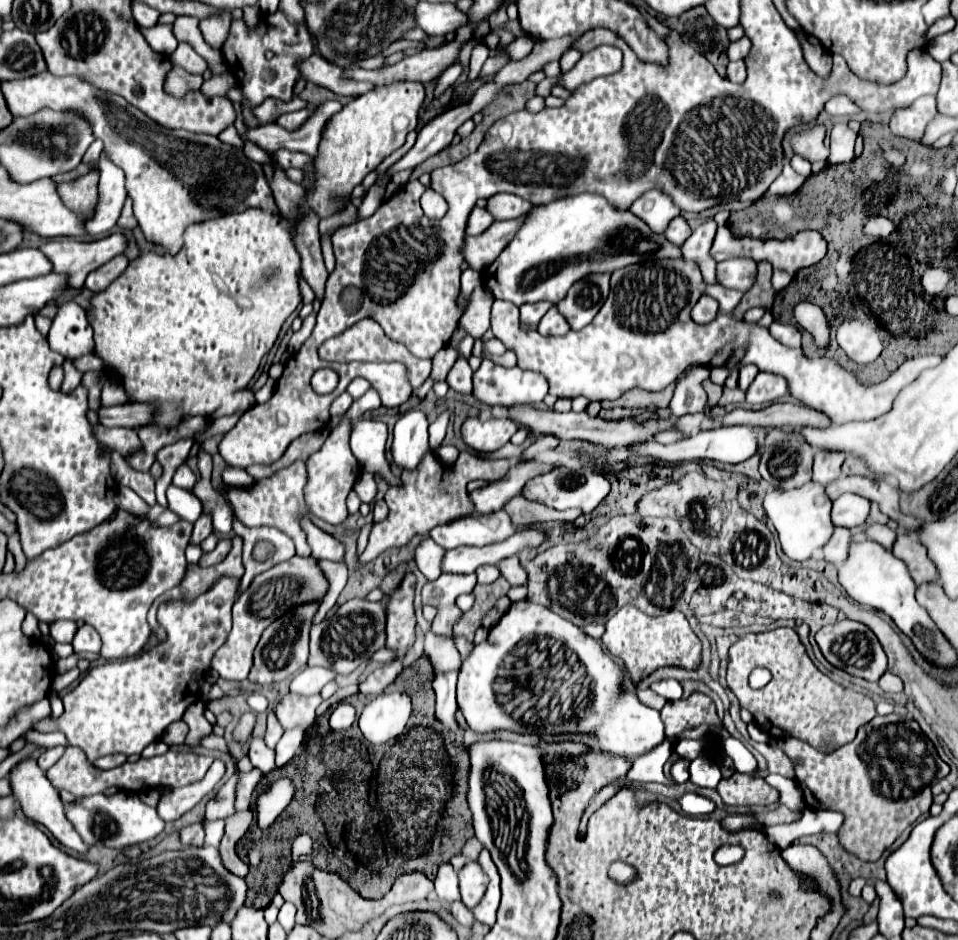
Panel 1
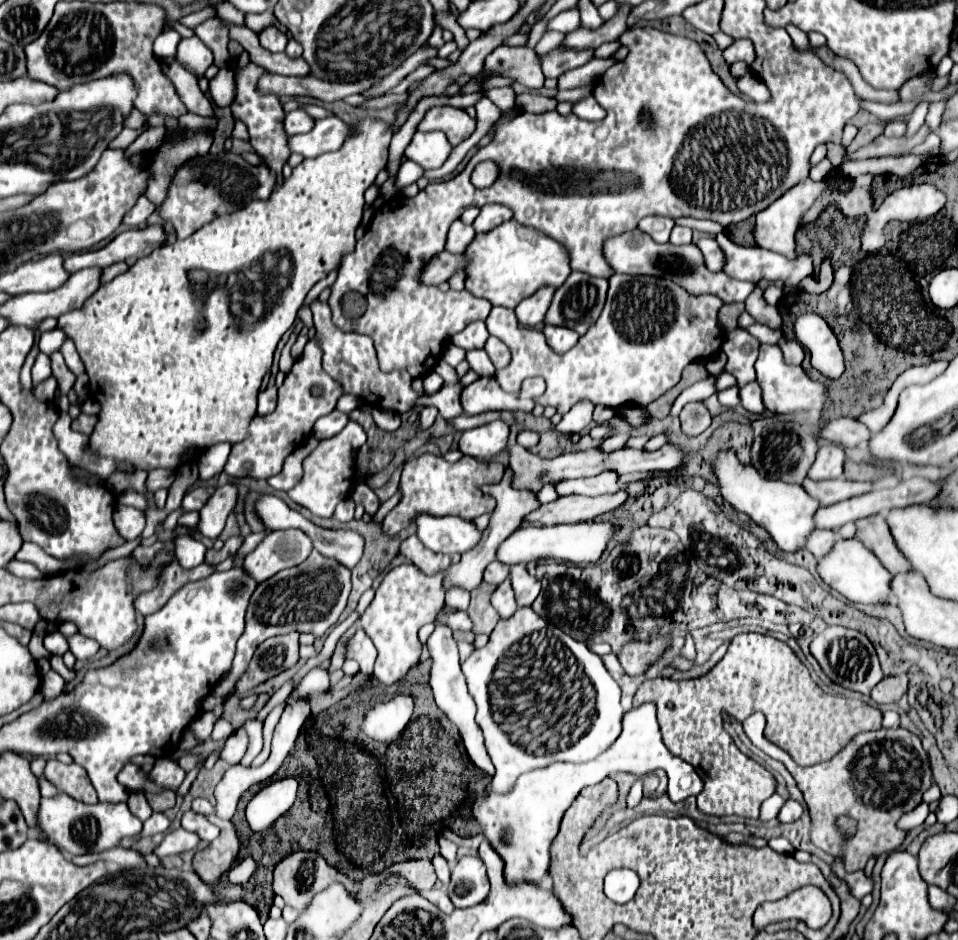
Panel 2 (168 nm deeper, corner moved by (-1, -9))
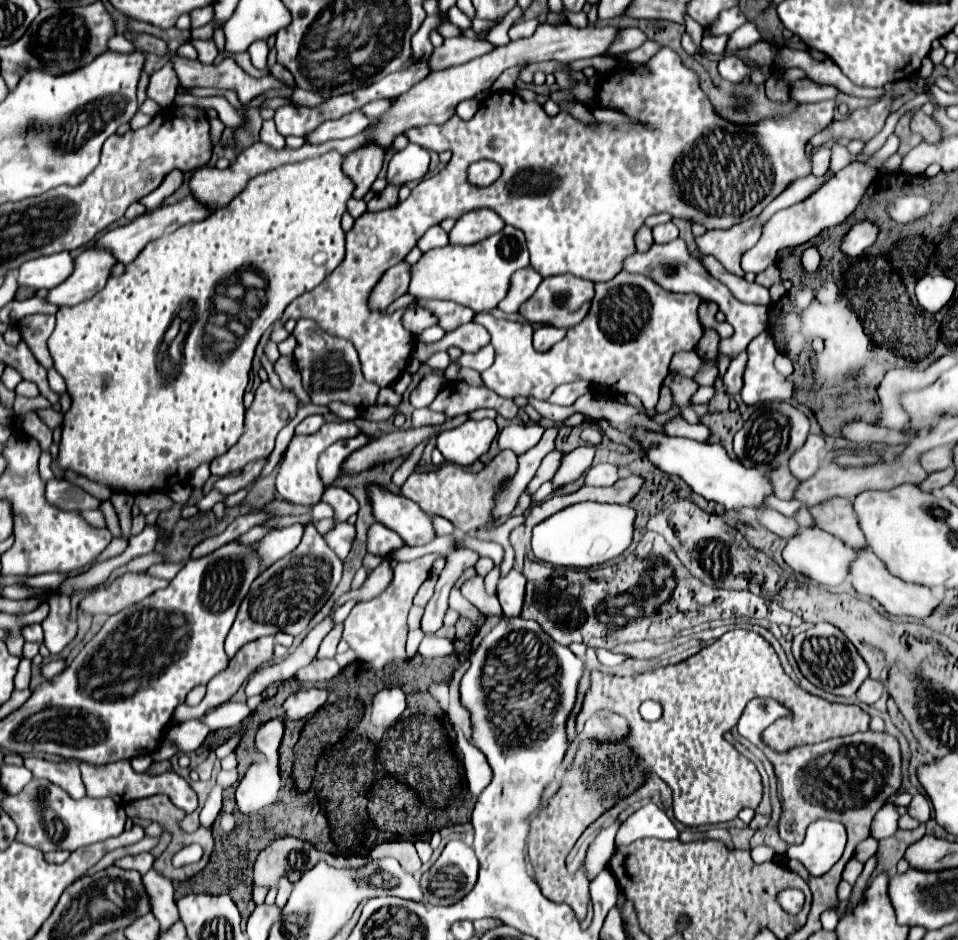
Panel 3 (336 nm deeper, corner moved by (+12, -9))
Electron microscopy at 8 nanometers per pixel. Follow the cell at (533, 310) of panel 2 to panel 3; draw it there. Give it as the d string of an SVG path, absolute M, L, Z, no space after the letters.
M531 266L521 268L521 270L515 272L515 276L511 278L511 288L507 290L505 300L499 302L499 308L501 308L503 312L507 312L507 314L517 312L519 306L521 306L527 298L531 298L531 294L537 290L537 286L541 284L541 280L543 280L543 278L541 278Z

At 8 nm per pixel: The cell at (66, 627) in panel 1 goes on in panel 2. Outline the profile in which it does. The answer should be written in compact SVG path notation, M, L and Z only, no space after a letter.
M56 630L56 632L50 632L44 636L44 646L48 652L62 656L64 652L68 652L68 638Z

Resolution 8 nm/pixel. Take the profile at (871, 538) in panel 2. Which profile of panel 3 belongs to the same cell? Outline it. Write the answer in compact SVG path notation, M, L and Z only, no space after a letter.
M833 496L831 500L825 500L823 504L817 504L815 508L809 508L815 526L821 530L827 530L829 534L837 536L851 548L865 548L863 532L859 530L853 504L847 498Z

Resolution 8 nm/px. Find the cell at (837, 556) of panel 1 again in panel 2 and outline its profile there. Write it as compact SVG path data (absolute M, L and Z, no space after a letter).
M814 530L812 536L808 538L808 546L806 548L816 558L820 558L820 556L824 556L824 554L828 554L832 550L832 544L836 544L836 540L840 540L840 536L834 530Z

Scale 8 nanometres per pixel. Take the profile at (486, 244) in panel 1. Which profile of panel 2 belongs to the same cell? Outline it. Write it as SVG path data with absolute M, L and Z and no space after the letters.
M440 252L430 260L430 264L422 270L424 284L442 284L446 282L456 270L464 272L468 266L464 254L452 254L452 252Z

